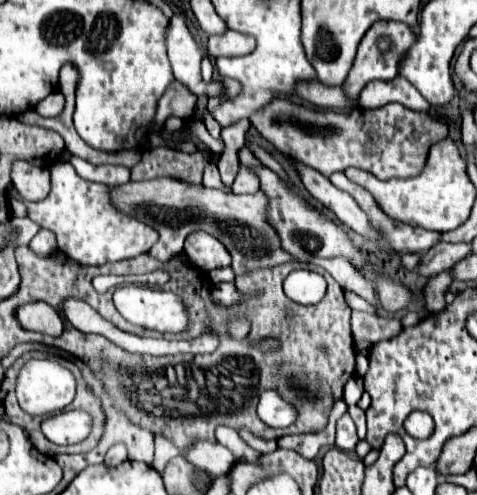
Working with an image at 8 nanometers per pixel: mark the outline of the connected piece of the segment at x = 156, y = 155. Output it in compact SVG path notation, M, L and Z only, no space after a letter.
M152 148L142 154L142 160L132 168L132 180L152 180L158 176L172 176L188 182L202 182L202 170L208 156L202 152L180 152L172 148Z

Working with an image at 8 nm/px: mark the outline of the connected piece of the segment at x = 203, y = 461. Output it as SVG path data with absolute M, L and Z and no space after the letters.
M196 442L186 452L186 458L200 468L208 468L214 478L226 474L234 466L234 456L218 442Z

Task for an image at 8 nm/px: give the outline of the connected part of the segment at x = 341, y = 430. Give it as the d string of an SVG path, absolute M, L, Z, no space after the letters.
M344 414L338 424L336 424L336 446L344 452L354 452L358 444L358 436L356 436L356 426L352 422L352 418L348 414Z

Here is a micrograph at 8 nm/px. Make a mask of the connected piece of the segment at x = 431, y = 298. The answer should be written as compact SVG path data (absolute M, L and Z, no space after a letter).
M442 272L426 282L426 286L422 288L422 302L428 312L440 312L442 308L446 308L446 300L440 300L440 298L448 290L450 282L452 282L450 272Z

